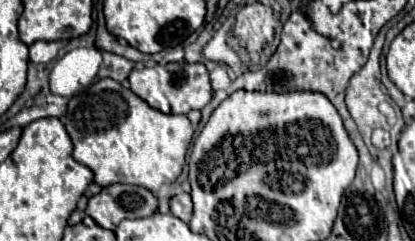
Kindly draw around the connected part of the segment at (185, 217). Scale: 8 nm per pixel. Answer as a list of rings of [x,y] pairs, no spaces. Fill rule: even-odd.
[[[188,193],[174,195],[170,199],[170,211],[172,211],[174,217],[182,219],[184,223],[188,223],[190,217],[192,217],[192,199],[190,199],[190,195]]]

